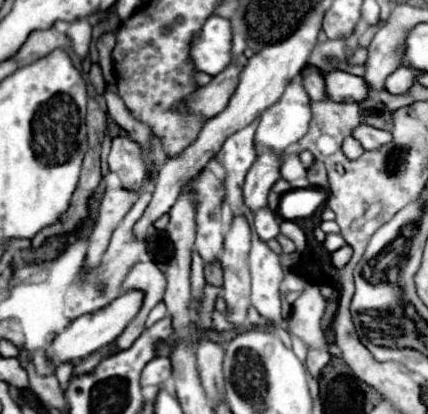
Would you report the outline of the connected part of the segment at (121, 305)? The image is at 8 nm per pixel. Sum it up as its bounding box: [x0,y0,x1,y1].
[53,290,143,362]

